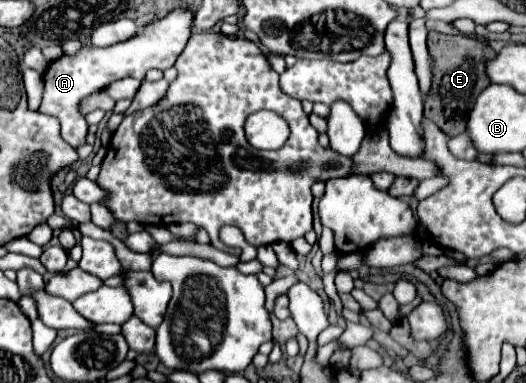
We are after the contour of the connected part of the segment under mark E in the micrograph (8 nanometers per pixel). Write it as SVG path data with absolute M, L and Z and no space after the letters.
M430 32L428 50L432 58L432 90L424 102L424 116L432 118L448 138L462 134L466 130L468 114L478 98L478 94L490 86L486 76L486 62L496 56L496 52L478 40L468 40L462 36L444 36L440 32Z

